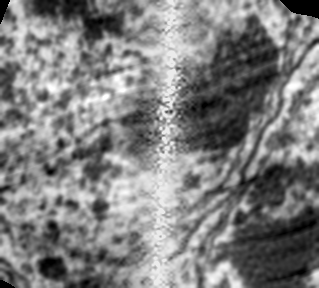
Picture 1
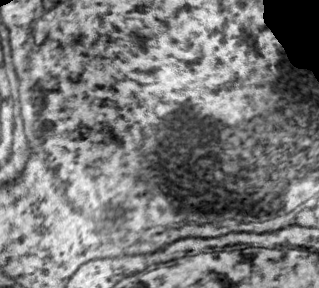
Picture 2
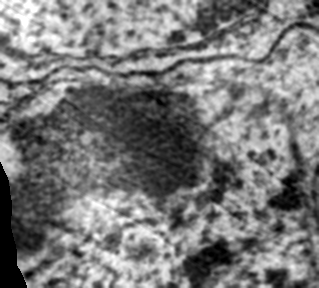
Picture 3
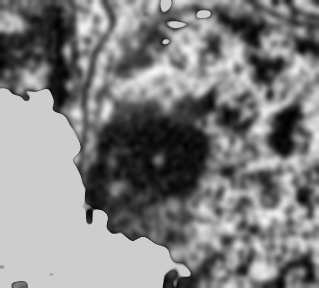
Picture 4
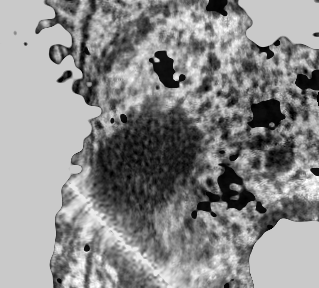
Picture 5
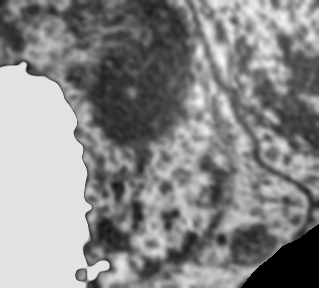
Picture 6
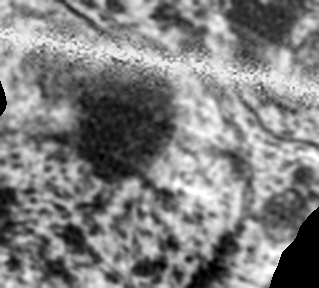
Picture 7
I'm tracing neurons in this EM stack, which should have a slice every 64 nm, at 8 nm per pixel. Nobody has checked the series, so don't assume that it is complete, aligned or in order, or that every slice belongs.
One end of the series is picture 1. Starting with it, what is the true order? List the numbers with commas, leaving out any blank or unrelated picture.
1, 5, 7, 6, 4, 3, 2

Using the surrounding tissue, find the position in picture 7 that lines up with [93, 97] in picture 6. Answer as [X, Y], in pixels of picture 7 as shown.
[79, 150]

